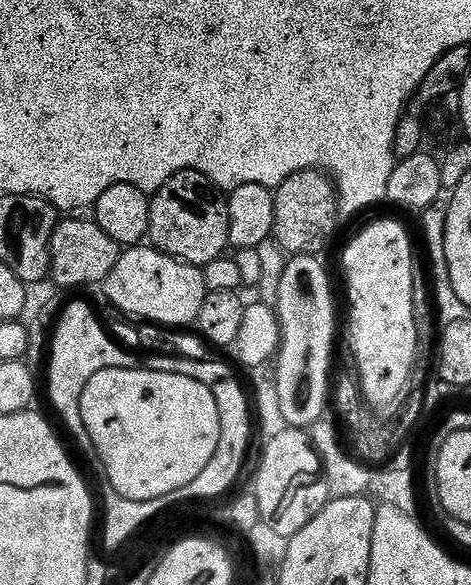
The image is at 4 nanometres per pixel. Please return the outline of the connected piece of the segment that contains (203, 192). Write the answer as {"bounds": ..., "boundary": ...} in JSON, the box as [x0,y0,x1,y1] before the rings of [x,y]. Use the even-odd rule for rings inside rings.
{"bounds":[149,169,230,267],"boundary":[[[194,169],[176,173],[149,203],[149,236],[152,248],[189,265],[203,267],[219,259],[230,248],[228,200],[203,175]]]}

